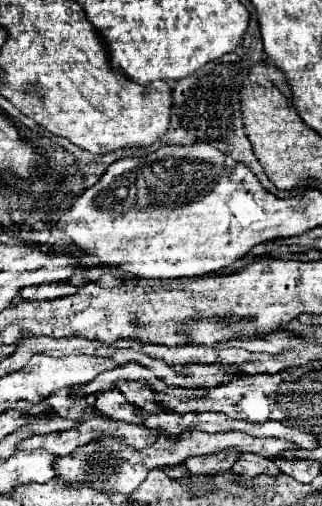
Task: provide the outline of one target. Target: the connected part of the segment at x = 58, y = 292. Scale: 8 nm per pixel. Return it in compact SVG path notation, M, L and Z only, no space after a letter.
M50 282L50 284L38 284L38 286L26 286L20 290L20 298L24 300L52 300L52 298L64 298L74 294L78 288L68 282Z

